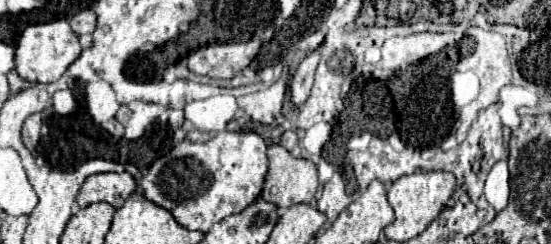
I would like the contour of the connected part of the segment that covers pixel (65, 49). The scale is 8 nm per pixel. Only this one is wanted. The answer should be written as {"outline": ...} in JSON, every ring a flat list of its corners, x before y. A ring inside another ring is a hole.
{"outline":[[54,20,46,24,32,24,28,26,16,46,16,72,20,78,28,82,56,82,66,68,80,56,82,48,78,36,70,30,68,20]]}

